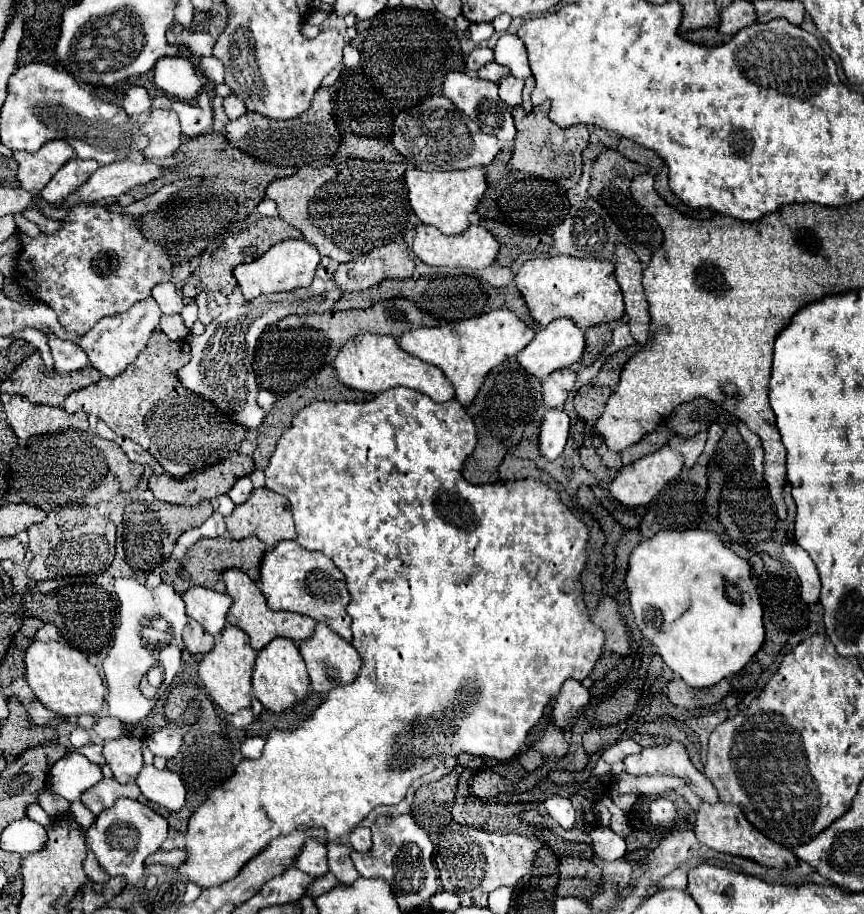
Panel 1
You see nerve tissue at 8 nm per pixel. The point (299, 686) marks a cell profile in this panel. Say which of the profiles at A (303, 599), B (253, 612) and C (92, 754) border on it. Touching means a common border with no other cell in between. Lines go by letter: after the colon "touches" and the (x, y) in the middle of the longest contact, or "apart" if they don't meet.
A: apart
B: touches (278, 637)
C: apart

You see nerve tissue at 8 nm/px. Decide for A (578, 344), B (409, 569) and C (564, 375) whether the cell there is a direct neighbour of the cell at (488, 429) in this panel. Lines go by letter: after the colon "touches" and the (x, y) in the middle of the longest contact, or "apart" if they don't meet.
A: touches (526, 369)
B: touches (469, 454)
C: touches (542, 394)

